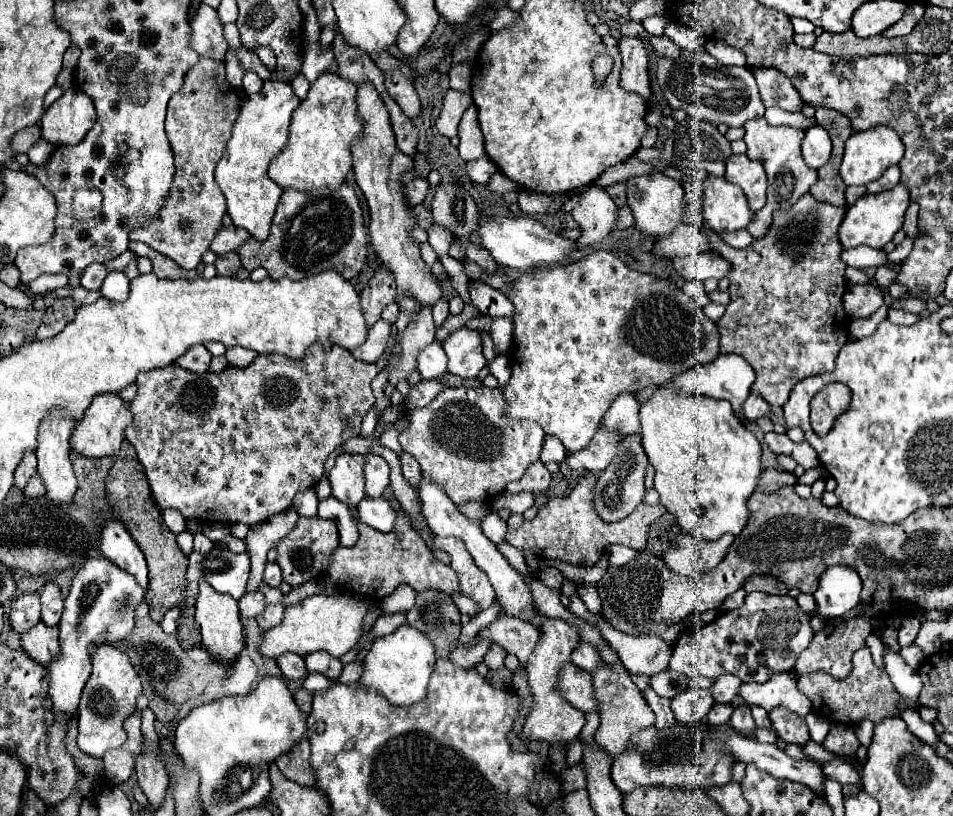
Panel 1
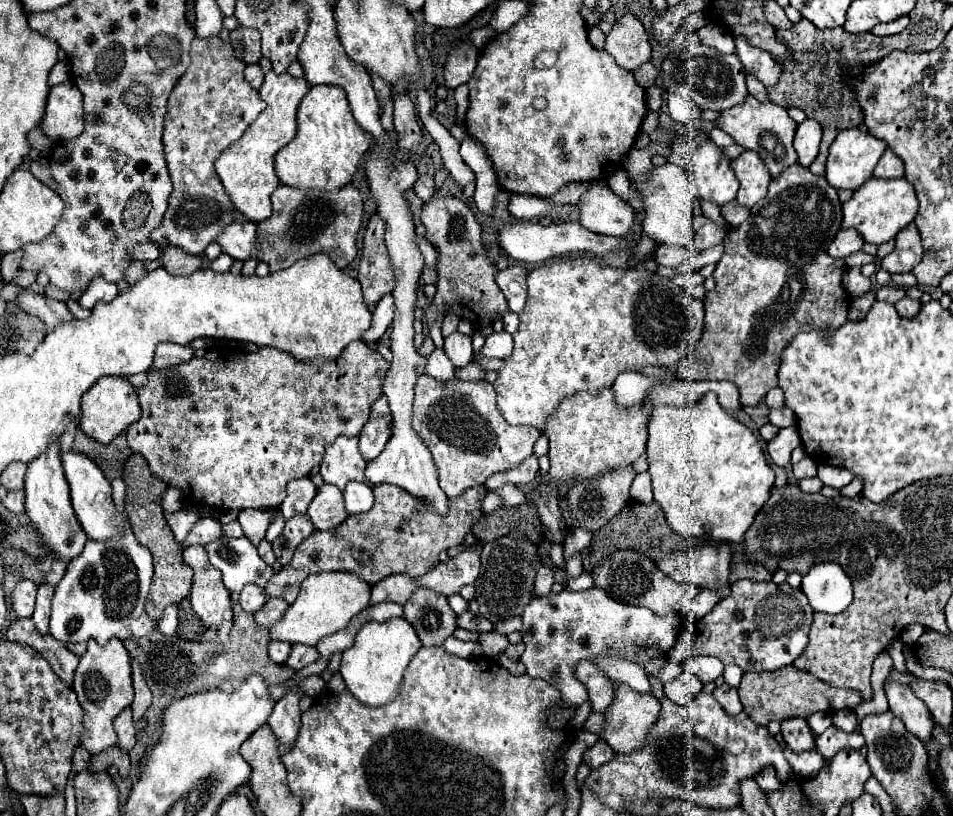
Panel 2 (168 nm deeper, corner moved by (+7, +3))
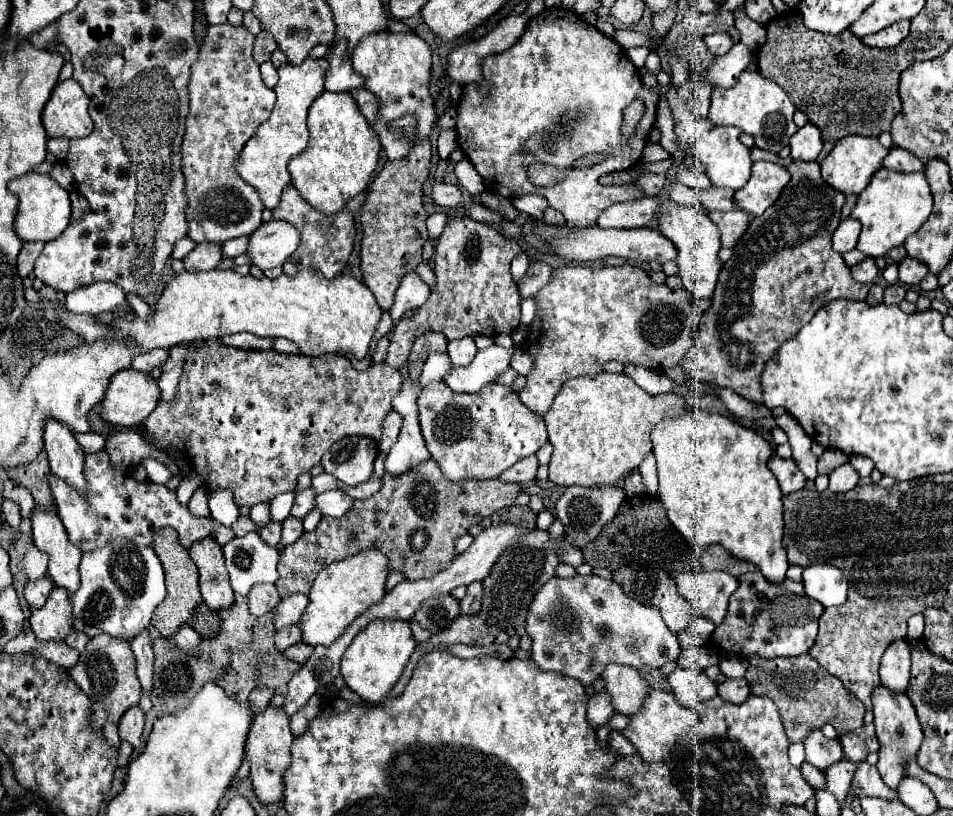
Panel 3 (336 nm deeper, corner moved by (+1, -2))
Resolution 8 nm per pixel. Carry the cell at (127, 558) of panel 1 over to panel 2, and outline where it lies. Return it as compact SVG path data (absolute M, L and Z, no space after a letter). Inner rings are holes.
M63 451L61 455L63 461L63 469L65 469L65 477L71 489L71 503L75 509L75 515L83 527L83 531L87 533L89 539L93 541L109 541L113 537L123 537L125 533L125 523L123 523L123 515L115 509L115 503L111 499L111 485L105 479L103 471L85 455L79 453L71 453L71 451Z

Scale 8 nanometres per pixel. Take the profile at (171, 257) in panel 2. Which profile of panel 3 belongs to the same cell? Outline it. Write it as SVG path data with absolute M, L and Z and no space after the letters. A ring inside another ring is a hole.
M201 242L193 248L193 252L189 252L189 256L183 258L183 262L185 262L185 270L195 272L195 270L213 270L213 268L217 268L221 258L223 258L221 244Z

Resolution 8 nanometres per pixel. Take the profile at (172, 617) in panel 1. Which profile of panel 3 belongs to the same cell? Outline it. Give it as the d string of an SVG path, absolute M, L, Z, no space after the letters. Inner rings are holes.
M191 626L181 628L173 640L175 640L175 644L177 644L181 650L185 650L185 652L193 652L193 650L201 644L201 636L199 636Z

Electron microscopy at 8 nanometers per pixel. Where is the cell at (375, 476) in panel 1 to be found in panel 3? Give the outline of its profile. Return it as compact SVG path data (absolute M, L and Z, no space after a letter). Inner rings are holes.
M391 410L387 414L387 418L383 420L383 438L379 442L379 448L381 452L389 452L389 448L397 442L397 436L399 436L399 430L401 430L401 424L403 424L403 418L401 414L397 414L395 410Z

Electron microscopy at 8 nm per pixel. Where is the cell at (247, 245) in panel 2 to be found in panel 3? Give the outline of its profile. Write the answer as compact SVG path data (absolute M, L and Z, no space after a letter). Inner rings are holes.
M271 220L251 234L247 254L261 270L283 266L297 250L299 238L301 236L295 226L285 224L285 220Z

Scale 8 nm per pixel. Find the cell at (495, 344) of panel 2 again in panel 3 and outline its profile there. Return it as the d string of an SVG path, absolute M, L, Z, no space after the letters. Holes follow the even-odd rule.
M497 344L477 352L475 360L469 366L453 366L449 376L445 378L445 384L453 392L465 392L475 394L483 386L491 384L499 374L503 374L509 368L509 360L515 352L513 348L501 348Z

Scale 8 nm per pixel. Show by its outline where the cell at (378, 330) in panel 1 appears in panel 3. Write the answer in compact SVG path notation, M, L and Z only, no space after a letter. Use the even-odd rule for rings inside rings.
M411 270L407 272L403 278L401 278L401 286L395 294L395 304L391 306L391 316L393 320L401 320L401 316L409 310L415 310L415 308L421 308L425 304L425 300L429 298L431 294L431 288L421 280L421 276Z

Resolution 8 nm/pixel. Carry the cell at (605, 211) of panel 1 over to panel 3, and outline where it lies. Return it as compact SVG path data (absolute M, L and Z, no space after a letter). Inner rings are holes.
M645 196L641 200L619 202L609 206L597 218L599 228L641 228L651 222L659 206L659 196Z

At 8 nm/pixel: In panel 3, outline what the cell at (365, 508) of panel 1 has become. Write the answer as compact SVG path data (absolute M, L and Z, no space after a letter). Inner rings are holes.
M329 490L329 492L321 492L315 496L315 508L323 514L323 516L343 516L353 504L353 498L345 492L345 490Z

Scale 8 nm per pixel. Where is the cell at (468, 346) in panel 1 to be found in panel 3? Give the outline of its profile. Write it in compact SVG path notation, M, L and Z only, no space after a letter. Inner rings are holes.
M465 336L465 338L457 338L453 342L449 342L449 350L447 350L453 366L467 366L475 354L477 354L477 348L475 348L475 342L471 336Z

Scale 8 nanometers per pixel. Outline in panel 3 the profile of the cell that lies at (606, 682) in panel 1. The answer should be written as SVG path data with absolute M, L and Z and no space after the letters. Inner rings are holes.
M651 690L641 710L631 718L631 724L623 730L623 736L631 740L631 744L637 748L643 760L659 762L673 750L675 742L683 736L683 732L687 734L697 724L699 724L699 714L687 706L681 706L671 692Z

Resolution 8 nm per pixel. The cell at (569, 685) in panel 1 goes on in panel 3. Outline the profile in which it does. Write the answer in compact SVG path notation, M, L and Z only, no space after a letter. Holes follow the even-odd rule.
M609 664L603 672L605 690L611 694L611 704L615 712L633 716L641 708L651 686L641 678L637 668L623 664Z

